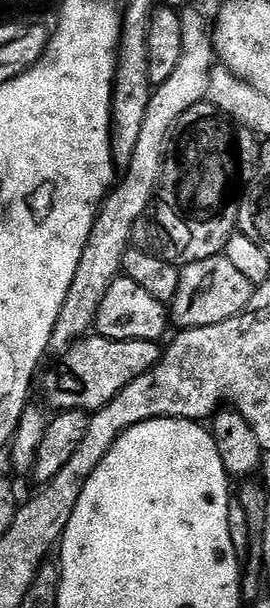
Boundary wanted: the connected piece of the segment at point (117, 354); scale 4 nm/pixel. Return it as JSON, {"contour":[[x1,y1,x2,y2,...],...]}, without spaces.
{"contour":[[88,336,71,345,71,349,62,355,55,375,47,382,47,402,52,411,85,410,94,412,109,404,125,384,137,380,149,368,159,363,161,346,159,342,145,340,125,340,114,342,112,338]]}

